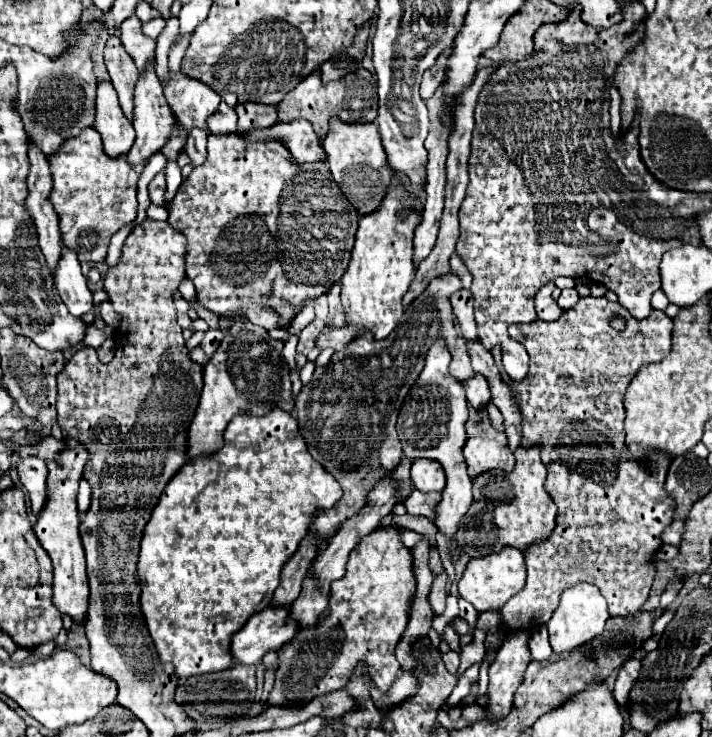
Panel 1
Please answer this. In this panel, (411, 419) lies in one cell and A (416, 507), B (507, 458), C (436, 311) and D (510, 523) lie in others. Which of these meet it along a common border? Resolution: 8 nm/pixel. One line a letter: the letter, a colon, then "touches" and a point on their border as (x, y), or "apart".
A: touches (435, 506)
B: touches (462, 454)
C: touches (417, 379)
D: touches (467, 509)

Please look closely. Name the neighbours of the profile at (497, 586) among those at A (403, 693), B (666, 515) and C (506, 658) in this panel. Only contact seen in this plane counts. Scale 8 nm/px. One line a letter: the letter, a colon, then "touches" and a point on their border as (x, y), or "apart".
A: apart
B: touches (525, 581)
C: apart

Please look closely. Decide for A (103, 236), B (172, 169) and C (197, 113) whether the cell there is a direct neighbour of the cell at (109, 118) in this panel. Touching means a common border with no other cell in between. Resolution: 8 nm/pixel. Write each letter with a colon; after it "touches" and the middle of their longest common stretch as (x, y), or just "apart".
A: touches (103, 145)
B: apart
C: apart

